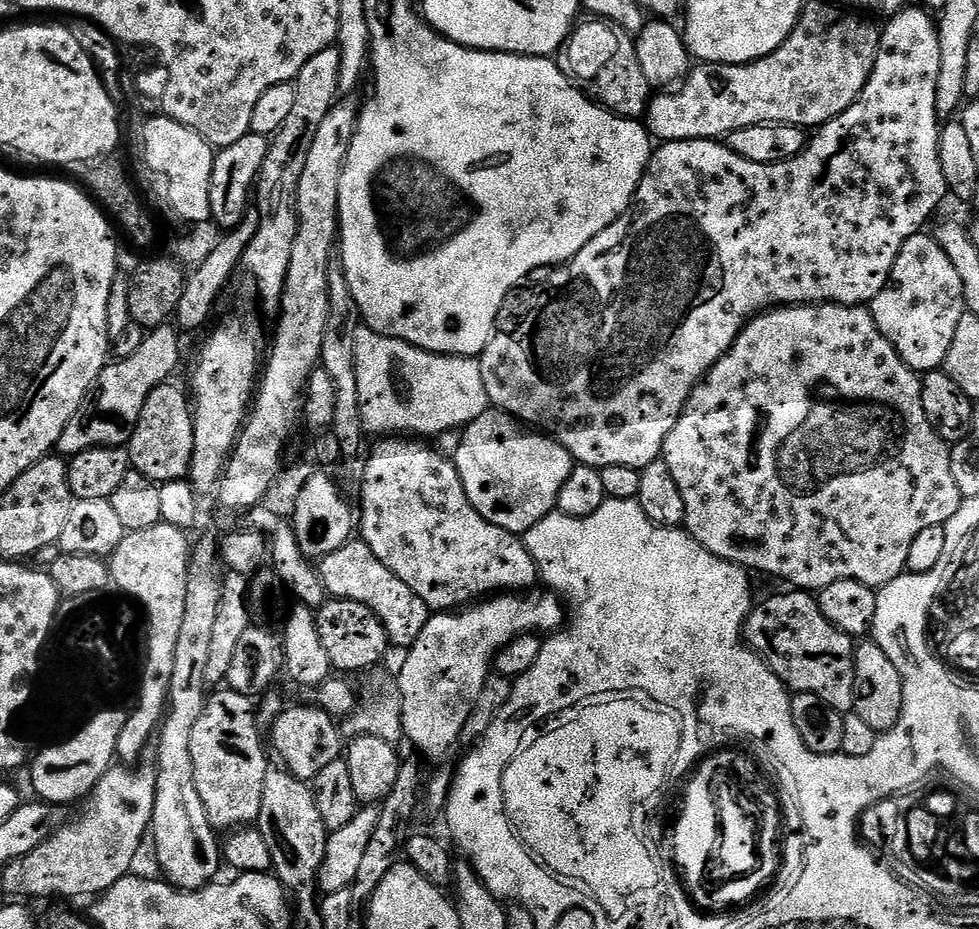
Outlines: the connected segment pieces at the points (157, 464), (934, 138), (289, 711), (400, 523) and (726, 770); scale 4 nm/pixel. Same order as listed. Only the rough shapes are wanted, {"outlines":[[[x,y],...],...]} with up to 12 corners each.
{"outlines":[[[150,392],[126,445],[159,484],[185,479],[194,430],[187,393]],[[938,24],[786,162],[652,153],[505,298],[493,409],[645,468],[749,320],[871,305],[950,193]],[[309,704],[285,707],[270,748],[291,776],[315,780],[341,759],[337,717]],[[380,438],[358,536],[429,610],[537,583],[456,465]],[[743,751],[687,784],[676,864],[704,910],[778,872],[782,812]]]}

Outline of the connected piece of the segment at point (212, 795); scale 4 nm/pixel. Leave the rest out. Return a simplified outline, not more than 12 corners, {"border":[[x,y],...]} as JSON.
{"border":[[213,691],[190,738],[212,827],[255,825],[270,761],[253,697]]}

